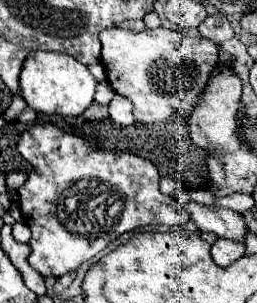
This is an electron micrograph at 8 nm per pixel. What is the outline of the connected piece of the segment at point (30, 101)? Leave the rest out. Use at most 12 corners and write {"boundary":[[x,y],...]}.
{"boundary":[[31,51],[19,75],[37,113],[79,117],[95,95],[67,53]]}

